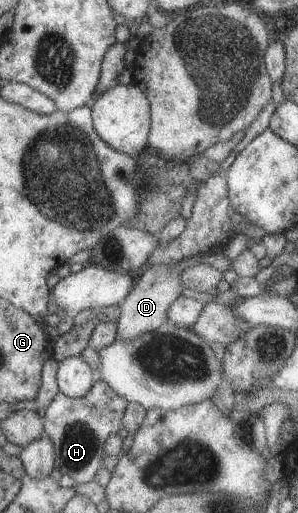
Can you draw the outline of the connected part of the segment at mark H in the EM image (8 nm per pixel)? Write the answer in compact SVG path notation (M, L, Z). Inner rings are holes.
M94 379L91 389L80 398L73 399L58 391L47 404L46 410L44 410L44 417L42 418L43 432L53 444L55 468L57 468L61 474L70 476L76 484L92 481L96 470L102 466L101 461L104 456L103 446L105 440L110 435L114 435L121 427L121 420L127 403L127 400L118 396L118 394L108 386L107 382L97 379Z

